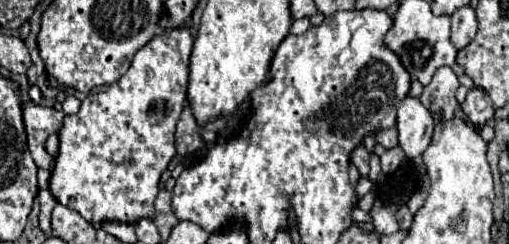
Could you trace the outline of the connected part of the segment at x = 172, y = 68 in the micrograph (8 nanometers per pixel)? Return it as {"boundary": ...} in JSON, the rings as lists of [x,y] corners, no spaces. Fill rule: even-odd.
{"boundary":[[[173,28],[173,30],[165,30],[163,34],[151,38],[143,48],[137,50],[129,70],[115,82],[111,84],[105,92],[99,92],[99,94],[89,94],[83,104],[81,104],[81,110],[75,114],[75,116],[65,116],[65,122],[63,122],[63,128],[59,130],[59,154],[55,158],[55,168],[51,172],[51,194],[55,196],[57,202],[61,202],[63,206],[67,208],[73,208],[77,210],[87,222],[99,226],[101,222],[109,222],[109,220],[117,220],[117,222],[127,222],[127,224],[133,224],[135,220],[141,220],[141,218],[153,218],[155,214],[155,208],[153,208],[153,202],[155,202],[155,196],[159,192],[159,178],[161,174],[167,170],[169,162],[173,160],[175,156],[175,144],[173,144],[173,136],[175,136],[175,126],[177,126],[177,120],[181,116],[181,110],[185,106],[185,100],[187,100],[187,80],[189,80],[189,56],[191,56],[191,46],[193,46],[193,36],[191,36],[191,30],[189,28]]]}

